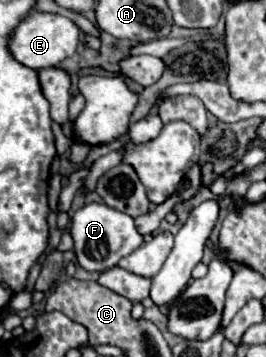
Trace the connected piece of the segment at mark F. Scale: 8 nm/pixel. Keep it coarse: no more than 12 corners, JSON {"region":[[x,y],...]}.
{"region":[[90,202],[70,234],[80,266],[114,268],[140,248],[132,216]]}

